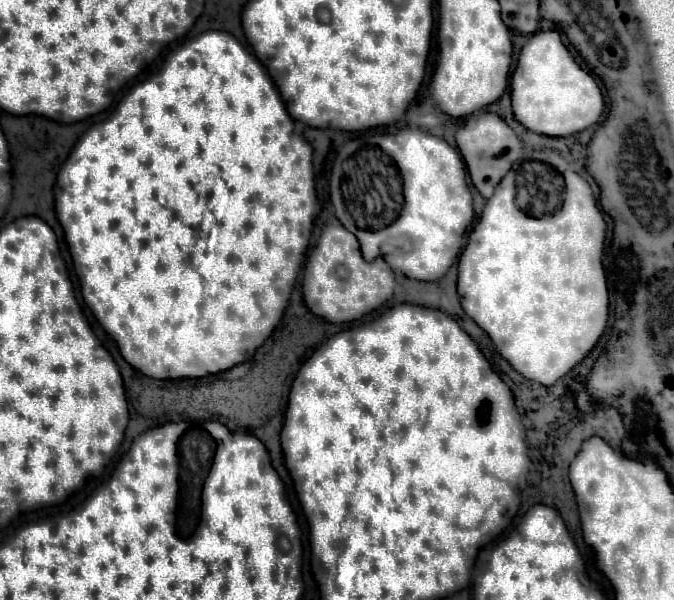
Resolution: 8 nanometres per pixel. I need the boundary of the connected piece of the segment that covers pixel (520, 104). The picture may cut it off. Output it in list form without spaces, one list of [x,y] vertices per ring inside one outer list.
[[[539,30],[539,32],[529,36],[527,44],[523,46],[523,50],[519,54],[517,68],[515,68],[513,78],[511,78],[511,102],[513,102],[515,118],[523,126],[527,126],[533,132],[547,134],[547,136],[571,136],[571,134],[577,134],[577,132],[589,128],[591,124],[595,124],[601,118],[603,108],[605,108],[605,100],[603,100],[599,84],[571,56],[569,48],[561,42],[559,30]]]

